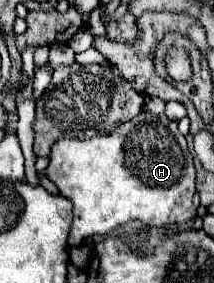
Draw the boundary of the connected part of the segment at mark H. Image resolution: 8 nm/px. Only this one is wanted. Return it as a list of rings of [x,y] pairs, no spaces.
[[[141,112],[137,114],[131,122],[125,122],[123,126],[115,128],[113,134],[107,134],[107,136],[95,136],[95,138],[89,138],[89,140],[77,140],[77,138],[61,138],[59,142],[55,142],[53,150],[51,150],[51,162],[45,170],[45,176],[59,188],[59,192],[69,198],[73,202],[73,226],[71,226],[71,232],[69,232],[69,246],[81,246],[87,238],[91,236],[103,236],[107,232],[111,232],[113,228],[121,226],[121,224],[127,224],[129,220],[141,220],[143,224],[147,226],[169,226],[169,224],[177,224],[177,222],[189,222],[195,218],[197,214],[197,208],[193,206],[193,194],[195,194],[195,168],[193,168],[193,158],[187,150],[187,140],[185,136],[177,130],[177,122],[175,120],[169,120],[165,118],[165,114],[151,114],[151,112]]]

